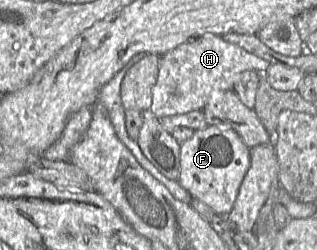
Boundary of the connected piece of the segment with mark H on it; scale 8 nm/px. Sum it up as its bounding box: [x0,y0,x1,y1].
[149,33,271,119]

